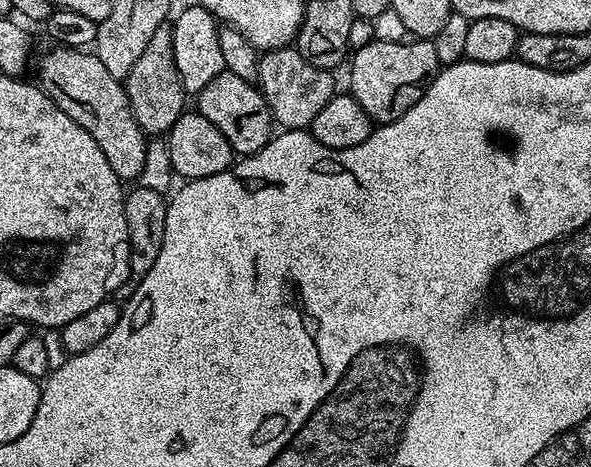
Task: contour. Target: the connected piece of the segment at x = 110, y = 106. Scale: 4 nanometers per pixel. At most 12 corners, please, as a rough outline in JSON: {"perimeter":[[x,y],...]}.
{"perimeter":[[51,46],[37,83],[113,174],[136,181],[148,137],[94,51]]}

